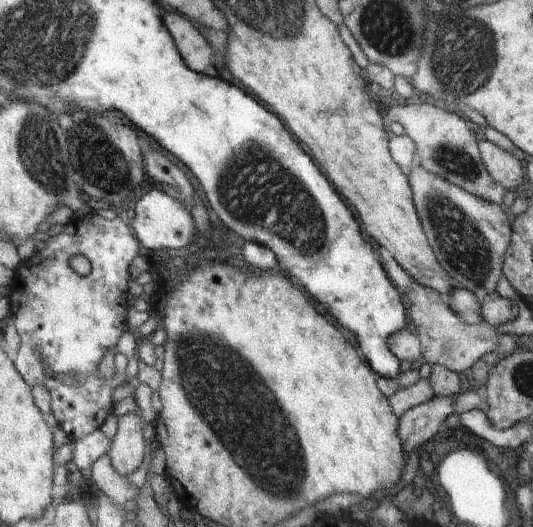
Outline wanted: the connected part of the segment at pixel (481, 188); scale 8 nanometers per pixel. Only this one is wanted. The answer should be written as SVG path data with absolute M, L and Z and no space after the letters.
M424 100L422 104L413 102L408 104L400 101L390 107L388 119L403 125L405 134L413 139L417 155L419 155L418 164L423 169L430 170L439 177L445 177L447 181L454 182L475 197L481 197L485 201L495 201L496 204L501 203L503 199L501 193L505 193L505 189L491 177L486 169L486 163L479 159L475 135L471 133L467 123L461 119L461 115L445 111L445 106L431 100Z

